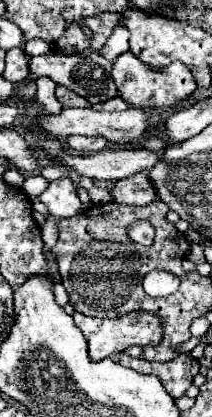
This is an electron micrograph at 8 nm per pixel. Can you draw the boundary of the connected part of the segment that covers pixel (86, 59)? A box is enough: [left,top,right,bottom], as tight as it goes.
[30,49,118,103]

